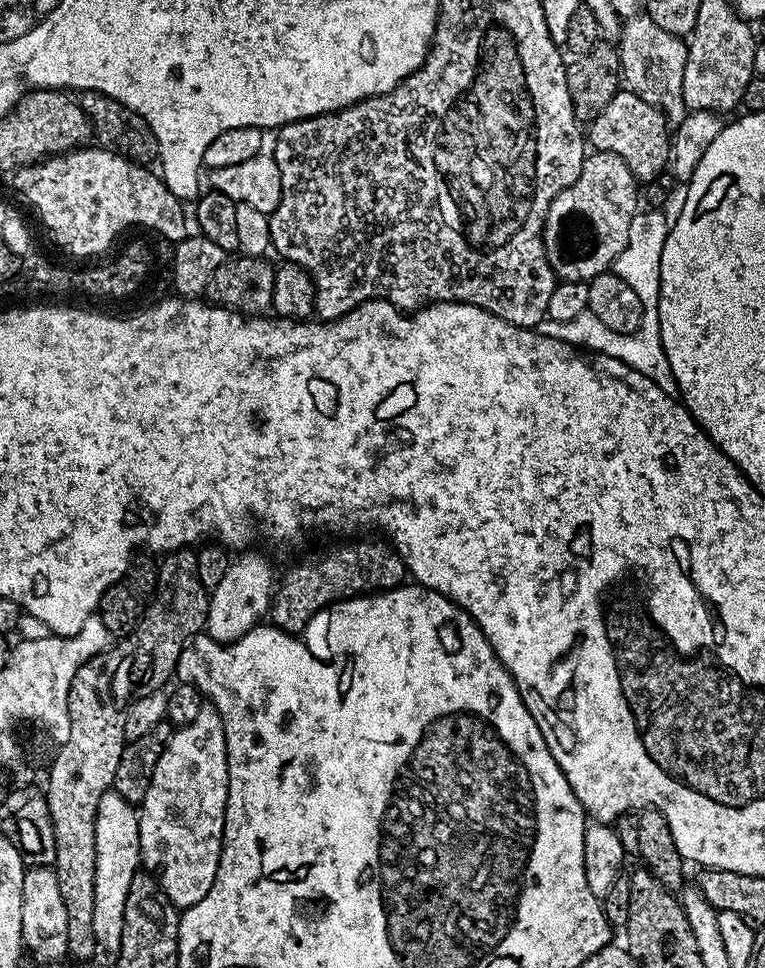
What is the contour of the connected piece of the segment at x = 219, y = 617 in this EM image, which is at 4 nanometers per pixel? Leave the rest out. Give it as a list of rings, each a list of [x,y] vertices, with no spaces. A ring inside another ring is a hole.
[[[244,552],[229,563],[226,574],[217,588],[211,589],[208,597],[207,635],[212,635],[216,642],[235,642],[250,629],[261,623],[260,615],[269,611],[274,595],[274,576],[272,568],[260,556]]]

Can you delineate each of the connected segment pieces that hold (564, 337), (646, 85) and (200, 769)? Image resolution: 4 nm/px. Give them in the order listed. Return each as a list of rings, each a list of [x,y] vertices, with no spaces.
[[[589,311],[578,314],[578,318],[570,318],[570,322],[558,322],[545,318],[539,324],[538,331],[546,338],[558,338],[567,344],[575,344],[581,349],[601,352],[610,358],[618,358],[622,362],[626,362],[626,366],[646,374],[646,378],[650,378],[650,382],[657,384],[662,391],[669,394],[676,392],[674,374],[670,370],[670,362],[666,358],[660,341],[660,323],[654,314],[645,315],[639,328],[635,332],[626,334],[618,334],[614,330],[602,326],[602,322],[598,322],[596,315]]]
[[[647,14],[627,17],[620,29],[620,79],[627,91],[638,94],[642,102],[656,105],[669,125],[680,125],[686,115],[682,98],[682,70],[686,70],[688,45],[681,37],[662,30]]]
[[[204,706],[198,718],[188,725],[177,727],[164,745],[162,758],[154,766],[150,786],[144,801],[138,806],[140,817],[140,863],[143,871],[152,873],[160,889],[177,909],[183,910],[202,902],[214,886],[218,874],[222,842],[224,841],[224,815],[228,797],[228,755],[222,718],[216,709]]]

